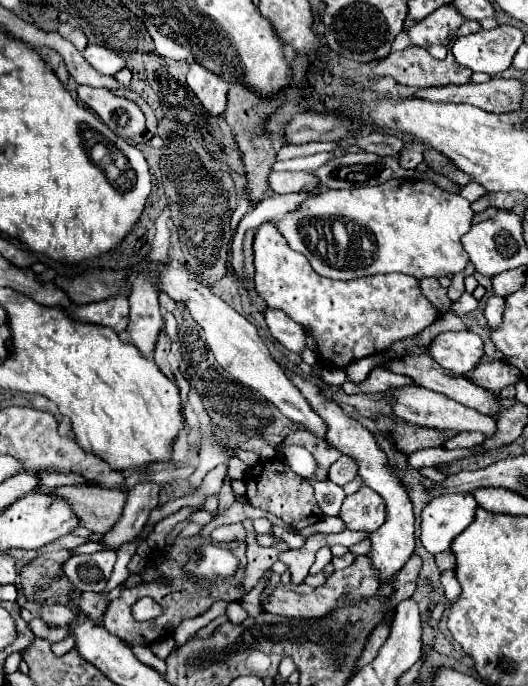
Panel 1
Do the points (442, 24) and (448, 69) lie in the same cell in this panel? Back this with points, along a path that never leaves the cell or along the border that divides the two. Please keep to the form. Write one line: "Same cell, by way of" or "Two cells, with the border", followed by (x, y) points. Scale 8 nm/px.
Two cells, with the border (412, 46), (423, 47), (436, 59), (444, 60), (450, 42), (454, 39), (457, 30), (465, 20)

